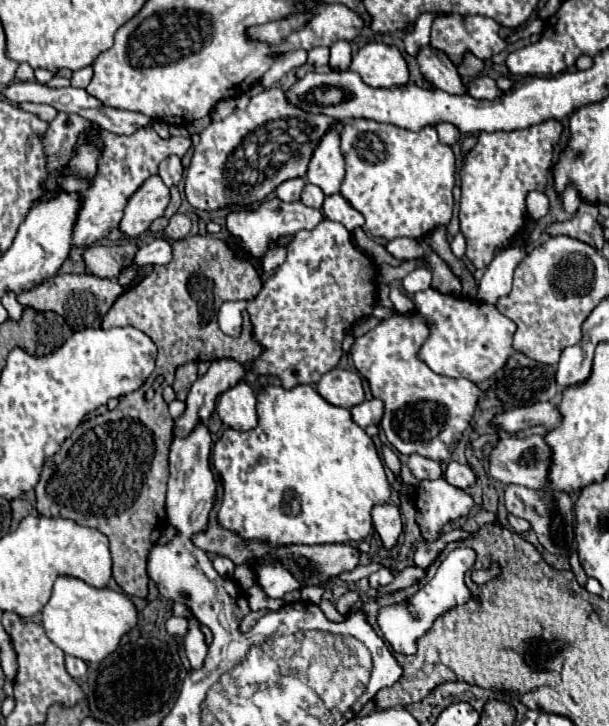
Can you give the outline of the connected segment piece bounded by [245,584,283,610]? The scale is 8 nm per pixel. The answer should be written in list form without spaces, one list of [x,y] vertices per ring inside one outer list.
[[[253,584],[249,590],[245,590],[245,596],[247,596],[247,600],[249,600],[249,608],[251,608],[251,610],[261,610],[261,608],[277,610],[277,608],[283,606],[283,600],[273,602],[269,596],[265,596],[265,592],[263,592],[257,584]]]

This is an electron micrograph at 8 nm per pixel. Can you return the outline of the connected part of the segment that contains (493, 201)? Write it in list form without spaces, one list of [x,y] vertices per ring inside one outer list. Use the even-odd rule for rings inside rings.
[[[545,120],[525,130],[481,132],[475,148],[467,154],[461,168],[461,232],[467,238],[467,258],[475,268],[487,268],[499,250],[509,248],[515,234],[527,220],[525,196],[531,190],[545,192],[549,168],[553,164],[553,146],[561,136],[557,120]]]

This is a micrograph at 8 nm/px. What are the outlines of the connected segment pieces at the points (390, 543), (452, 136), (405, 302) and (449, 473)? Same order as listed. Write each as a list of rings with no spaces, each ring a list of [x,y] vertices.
[[[377,504],[377,506],[373,506],[371,516],[373,516],[373,526],[383,540],[383,546],[393,548],[397,544],[399,534],[403,532],[399,508],[391,506],[391,504]]]
[[[439,124],[437,132],[439,132],[439,140],[447,146],[453,146],[461,138],[461,134],[457,132],[457,128],[453,128],[453,124]]]
[[[391,288],[391,300],[393,300],[393,304],[395,304],[399,314],[407,314],[413,308],[411,300],[401,290],[397,290],[397,288]]]
[[[449,462],[447,470],[445,470],[445,480],[461,490],[467,490],[475,484],[475,474],[467,464],[459,464],[459,462]]]

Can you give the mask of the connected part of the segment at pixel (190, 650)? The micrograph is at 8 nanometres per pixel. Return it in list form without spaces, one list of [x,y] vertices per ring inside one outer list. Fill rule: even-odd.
[[[189,618],[189,628],[183,638],[183,646],[185,646],[185,654],[189,658],[189,664],[193,668],[201,668],[201,664],[207,656],[207,642],[205,642],[205,634],[201,632],[201,624],[197,618]]]

